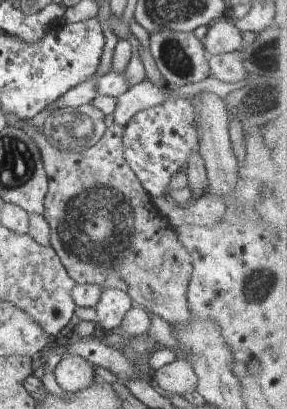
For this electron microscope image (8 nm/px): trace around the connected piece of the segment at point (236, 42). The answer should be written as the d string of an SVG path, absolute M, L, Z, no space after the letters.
M222 16L208 27L209 31L203 40L204 50L208 57L233 53L245 46L241 36L242 32L233 20Z

